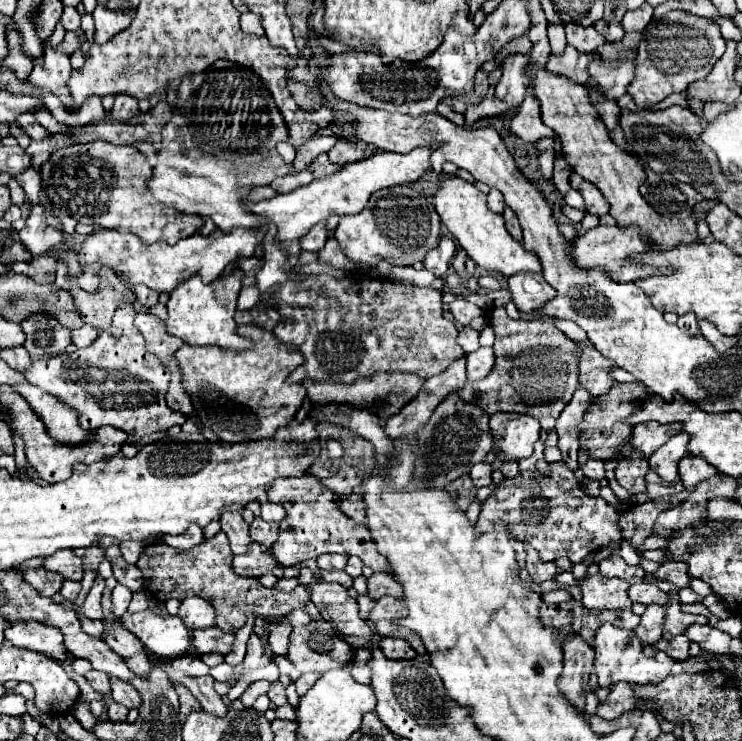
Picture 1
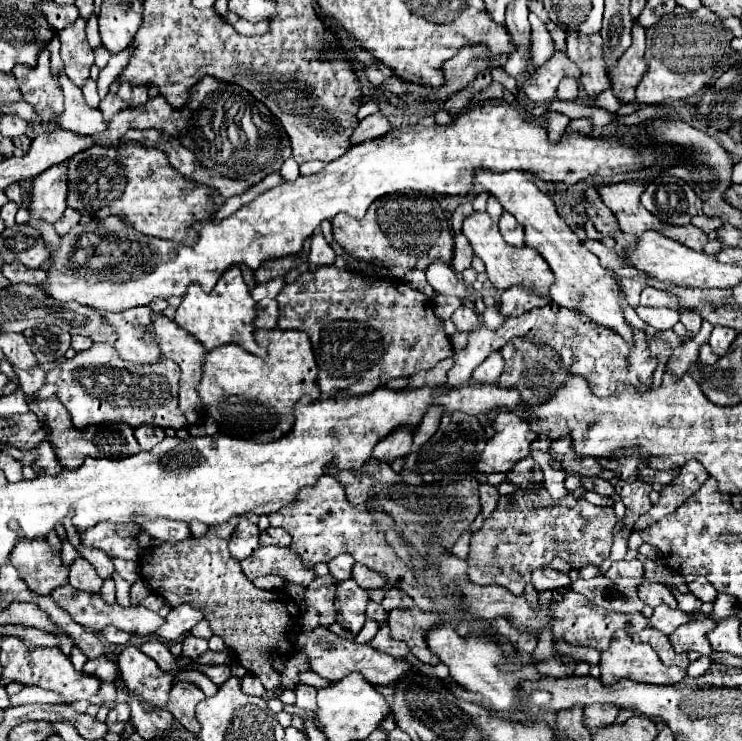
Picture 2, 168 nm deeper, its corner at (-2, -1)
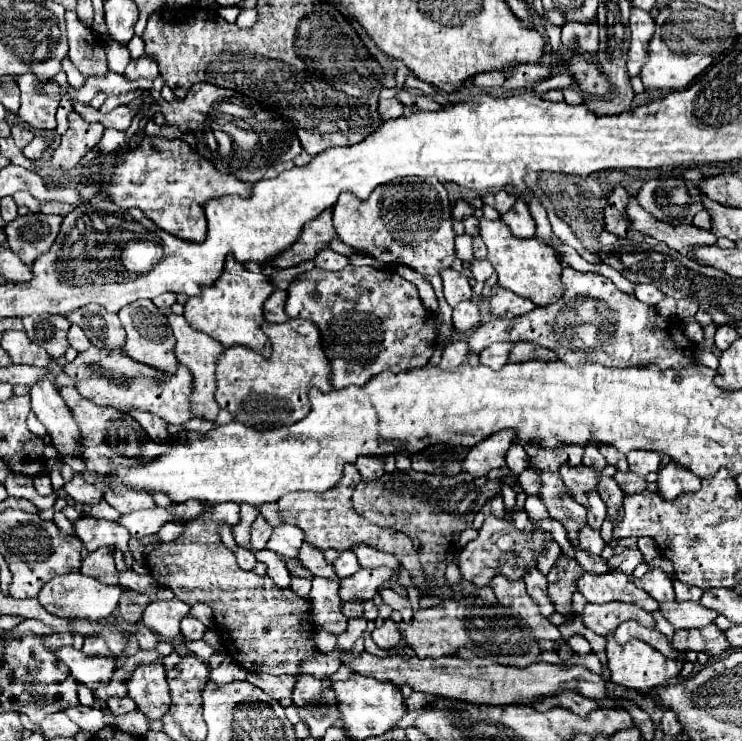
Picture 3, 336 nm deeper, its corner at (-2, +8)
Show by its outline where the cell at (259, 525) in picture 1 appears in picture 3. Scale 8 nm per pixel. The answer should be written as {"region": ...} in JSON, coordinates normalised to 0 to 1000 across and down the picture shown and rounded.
{"region":[[[384,707],[384,710],[368,713],[368,721],[360,731],[360,740],[384,750],[384,753],[400,753],[408,731],[411,731],[411,721],[403,713]]]}

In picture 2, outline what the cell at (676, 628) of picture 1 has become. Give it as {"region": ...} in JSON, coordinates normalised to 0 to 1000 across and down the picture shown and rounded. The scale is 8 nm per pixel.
{"region":[[[956,835],[929,838],[926,843],[918,843],[915,849],[910,849],[910,854],[902,860],[904,870],[912,881],[942,879],[945,884],[958,884],[953,852],[958,852],[961,846],[964,846],[964,838],[956,838]]]}

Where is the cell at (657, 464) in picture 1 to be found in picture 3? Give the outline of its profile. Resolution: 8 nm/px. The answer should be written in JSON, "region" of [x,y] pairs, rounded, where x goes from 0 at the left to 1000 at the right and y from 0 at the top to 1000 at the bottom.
{"region":[[[856,607],[845,613],[848,621],[848,632],[850,637],[861,640],[861,642],[875,642],[883,640],[888,634],[888,621],[891,615],[883,610],[867,610],[867,607]]]}

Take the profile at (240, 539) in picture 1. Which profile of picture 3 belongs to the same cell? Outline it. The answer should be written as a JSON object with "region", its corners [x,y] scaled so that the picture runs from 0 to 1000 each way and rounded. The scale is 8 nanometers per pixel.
{"region":[[[349,694],[346,702],[338,710],[338,737],[346,740],[346,742],[354,742],[360,729],[363,729],[363,723],[365,723],[365,713],[368,710]]]}

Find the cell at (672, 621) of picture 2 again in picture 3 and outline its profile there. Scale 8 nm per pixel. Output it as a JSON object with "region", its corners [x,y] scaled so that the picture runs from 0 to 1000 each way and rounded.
{"region":[[[891,812],[888,826],[912,848],[912,850],[929,850],[929,848],[950,848],[953,842],[961,842],[961,837],[969,831],[964,823],[947,821],[942,812]]]}

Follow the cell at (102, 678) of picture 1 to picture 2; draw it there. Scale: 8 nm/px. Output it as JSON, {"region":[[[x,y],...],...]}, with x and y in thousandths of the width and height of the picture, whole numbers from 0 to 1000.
{"region":[[[142,887],[120,889],[120,892],[115,895],[112,906],[115,906],[117,911],[125,911],[125,914],[142,919],[142,922],[152,922],[152,919],[158,916],[158,900],[155,900],[155,895],[150,895],[150,892],[142,889]]]}

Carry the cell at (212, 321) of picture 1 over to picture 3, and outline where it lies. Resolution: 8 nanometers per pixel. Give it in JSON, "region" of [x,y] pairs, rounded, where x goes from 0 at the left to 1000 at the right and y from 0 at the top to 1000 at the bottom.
{"region":[[[306,345],[303,364],[295,372],[295,378],[284,389],[274,389],[271,399],[255,402],[255,408],[249,410],[249,429],[263,445],[290,456],[303,470],[333,467],[333,470],[341,470],[344,475],[349,475],[352,480],[363,483],[365,462],[354,451],[352,437],[357,435],[354,410],[368,391],[371,391],[371,381],[363,372],[336,367],[314,345]]]}

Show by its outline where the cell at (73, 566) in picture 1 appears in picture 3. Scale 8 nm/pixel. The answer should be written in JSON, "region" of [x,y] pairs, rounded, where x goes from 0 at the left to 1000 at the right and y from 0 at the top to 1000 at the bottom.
{"region":[[[133,740],[123,745],[109,764],[109,772],[115,777],[131,780],[136,788],[160,788],[160,775],[152,758],[152,742],[150,740]]]}

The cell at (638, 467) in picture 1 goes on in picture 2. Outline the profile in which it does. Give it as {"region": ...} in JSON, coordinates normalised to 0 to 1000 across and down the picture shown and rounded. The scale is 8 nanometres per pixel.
{"region":[[[858,646],[856,652],[842,652],[834,649],[829,655],[829,663],[837,668],[837,676],[845,684],[842,692],[842,709],[850,714],[853,706],[858,703],[861,695],[872,692],[877,687],[877,676],[875,676],[875,663],[877,663],[877,652],[869,652],[864,646]]]}

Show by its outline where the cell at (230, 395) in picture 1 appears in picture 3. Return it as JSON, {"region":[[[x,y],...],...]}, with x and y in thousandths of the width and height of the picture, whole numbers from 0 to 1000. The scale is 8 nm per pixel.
{"region":[[[398,429],[398,432],[389,432],[384,437],[357,435],[354,448],[363,453],[363,459],[368,464],[368,478],[363,486],[344,478],[333,467],[311,467],[298,478],[298,483],[292,486],[292,532],[290,532],[290,540],[301,553],[309,553],[317,561],[317,567],[322,567],[338,578],[389,575],[389,572],[408,567],[408,561],[414,561],[414,556],[419,553],[419,545],[414,540],[414,529],[419,521],[427,521],[435,529],[449,526],[446,491],[443,491],[443,486],[433,470],[430,443],[419,432]]]}

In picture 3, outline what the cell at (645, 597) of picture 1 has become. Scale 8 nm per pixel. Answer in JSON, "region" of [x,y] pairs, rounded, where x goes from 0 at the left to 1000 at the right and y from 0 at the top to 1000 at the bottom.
{"region":[[[875,767],[867,780],[856,780],[853,785],[856,785],[856,791],[867,794],[875,804],[880,804],[885,812],[910,810],[907,783],[891,767]]]}

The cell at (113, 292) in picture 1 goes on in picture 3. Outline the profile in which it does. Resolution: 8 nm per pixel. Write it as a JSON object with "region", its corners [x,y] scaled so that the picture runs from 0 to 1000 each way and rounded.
{"region":[[[185,405],[185,408],[163,416],[160,429],[163,429],[163,437],[171,448],[171,462],[168,462],[166,475],[174,483],[179,483],[182,489],[198,491],[209,499],[217,499],[217,502],[236,502],[239,499],[241,489],[233,475],[236,453],[225,437],[225,426],[220,426],[217,418],[204,405]]]}

